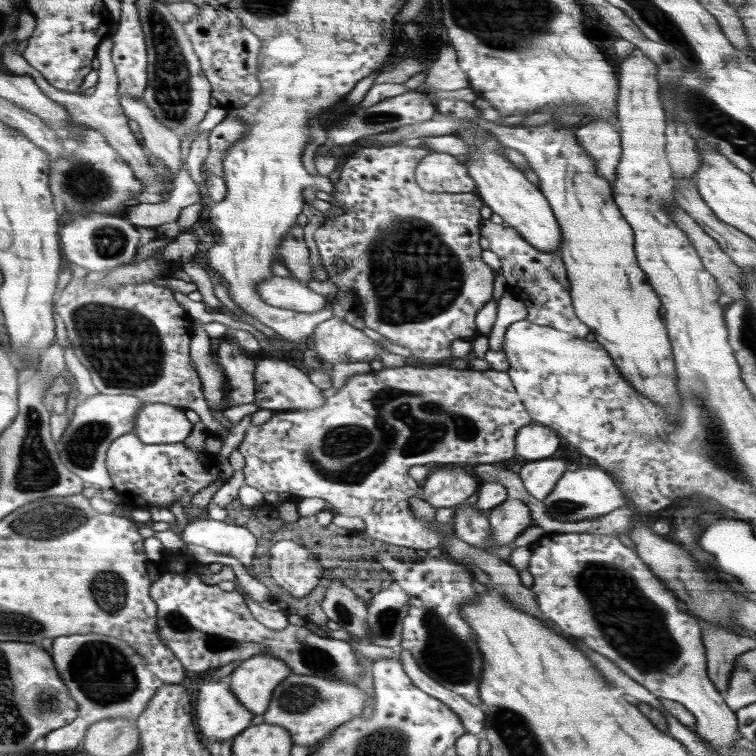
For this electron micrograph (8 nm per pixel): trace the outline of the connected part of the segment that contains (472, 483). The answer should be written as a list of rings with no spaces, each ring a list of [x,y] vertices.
[[[444,466],[438,472],[430,474],[420,486],[423,495],[420,498],[432,507],[454,507],[474,496],[481,481],[469,470],[458,466]]]

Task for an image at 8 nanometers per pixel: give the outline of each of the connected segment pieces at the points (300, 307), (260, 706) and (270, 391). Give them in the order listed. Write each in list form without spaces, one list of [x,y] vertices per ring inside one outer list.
[[[292,274],[287,277],[272,275],[257,284],[260,298],[270,306],[296,312],[318,312],[328,304],[326,297],[312,291],[306,282]]]
[[[259,654],[242,661],[229,674],[229,685],[242,706],[255,715],[263,714],[273,690],[291,673],[291,668],[283,660]]]
[[[270,356],[255,361],[253,373],[257,393],[253,403],[260,409],[265,408],[273,412],[314,410],[325,403],[322,390],[308,378],[303,367],[295,367],[286,360],[277,360]]]

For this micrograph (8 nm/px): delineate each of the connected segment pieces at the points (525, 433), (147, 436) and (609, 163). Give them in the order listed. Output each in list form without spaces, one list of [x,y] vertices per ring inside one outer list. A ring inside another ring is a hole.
[[[531,422],[517,432],[515,452],[529,462],[538,461],[554,454],[560,448],[559,444],[559,435],[551,428]]]
[[[145,403],[135,414],[133,431],[144,444],[181,443],[192,432],[184,410],[164,403]]]
[[[594,122],[578,128],[575,135],[594,159],[597,175],[613,184],[621,157],[621,136],[610,122]]]

